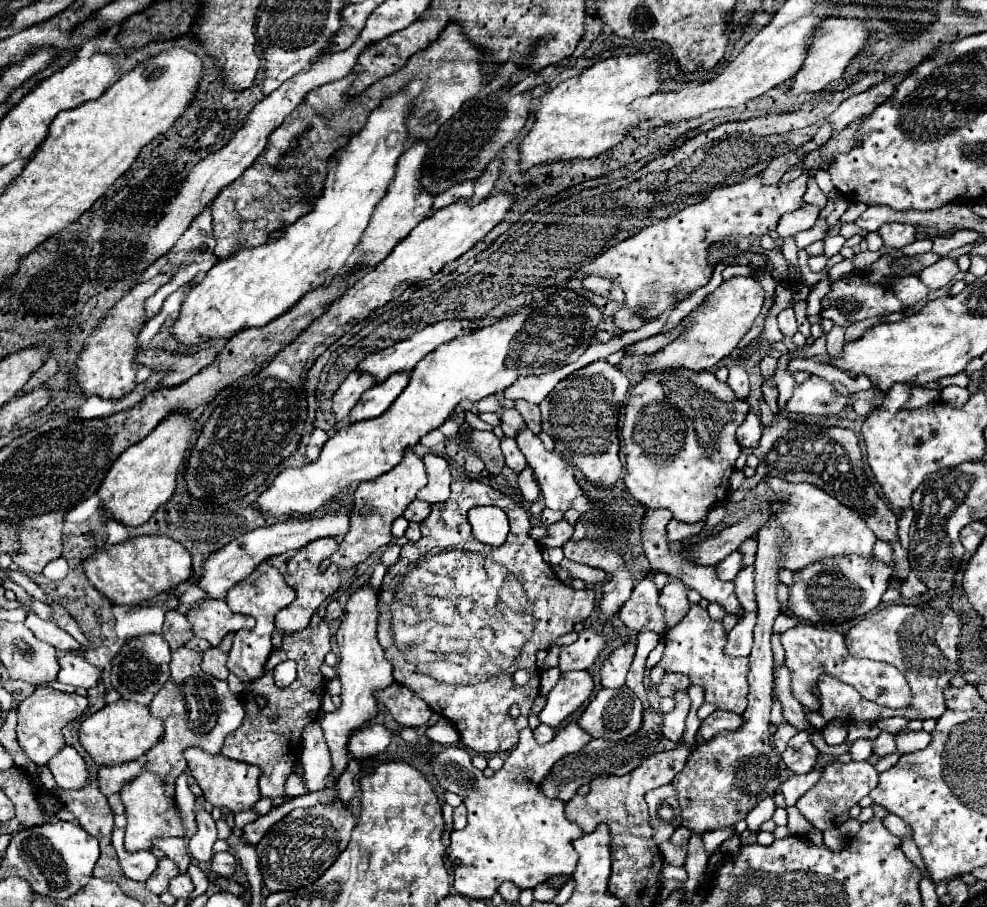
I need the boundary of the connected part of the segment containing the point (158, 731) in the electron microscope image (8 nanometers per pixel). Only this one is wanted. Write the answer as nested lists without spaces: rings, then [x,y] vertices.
[[[116,701],[106,705],[104,709],[100,709],[98,713],[94,713],[92,717],[88,717],[82,725],[80,725],[80,743],[86,749],[86,753],[94,759],[94,763],[98,767],[112,767],[112,765],[120,765],[120,763],[128,763],[128,761],[138,761],[140,757],[146,755],[146,751],[150,747],[154,747],[162,735],[164,735],[164,723],[156,717],[150,715],[150,711],[134,701]]]

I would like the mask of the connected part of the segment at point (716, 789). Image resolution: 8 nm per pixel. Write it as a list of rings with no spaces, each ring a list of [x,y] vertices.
[[[770,521],[758,533],[758,553],[756,553],[756,603],[758,621],[754,627],[754,647],[748,655],[748,707],[744,711],[744,723],[736,731],[722,731],[714,739],[700,743],[688,757],[686,767],[672,779],[676,789],[676,799],[682,809],[684,827],[694,833],[708,833],[722,827],[734,827],[736,821],[744,819],[748,811],[758,805],[766,795],[774,795],[780,789],[780,759],[770,745],[770,707],[772,707],[772,683],[774,683],[774,661],[772,661],[772,625],[780,613],[780,603],[776,597],[778,581],[778,559],[780,543],[786,539],[778,521]]]

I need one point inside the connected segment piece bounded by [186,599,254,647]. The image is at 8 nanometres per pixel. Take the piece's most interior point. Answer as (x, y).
(211, 619)

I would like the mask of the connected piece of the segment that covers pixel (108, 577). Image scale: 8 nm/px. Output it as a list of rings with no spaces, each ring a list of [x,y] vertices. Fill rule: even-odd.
[[[160,535],[134,537],[110,549],[102,549],[82,563],[88,581],[114,605],[140,605],[192,577],[192,557],[174,539]]]

